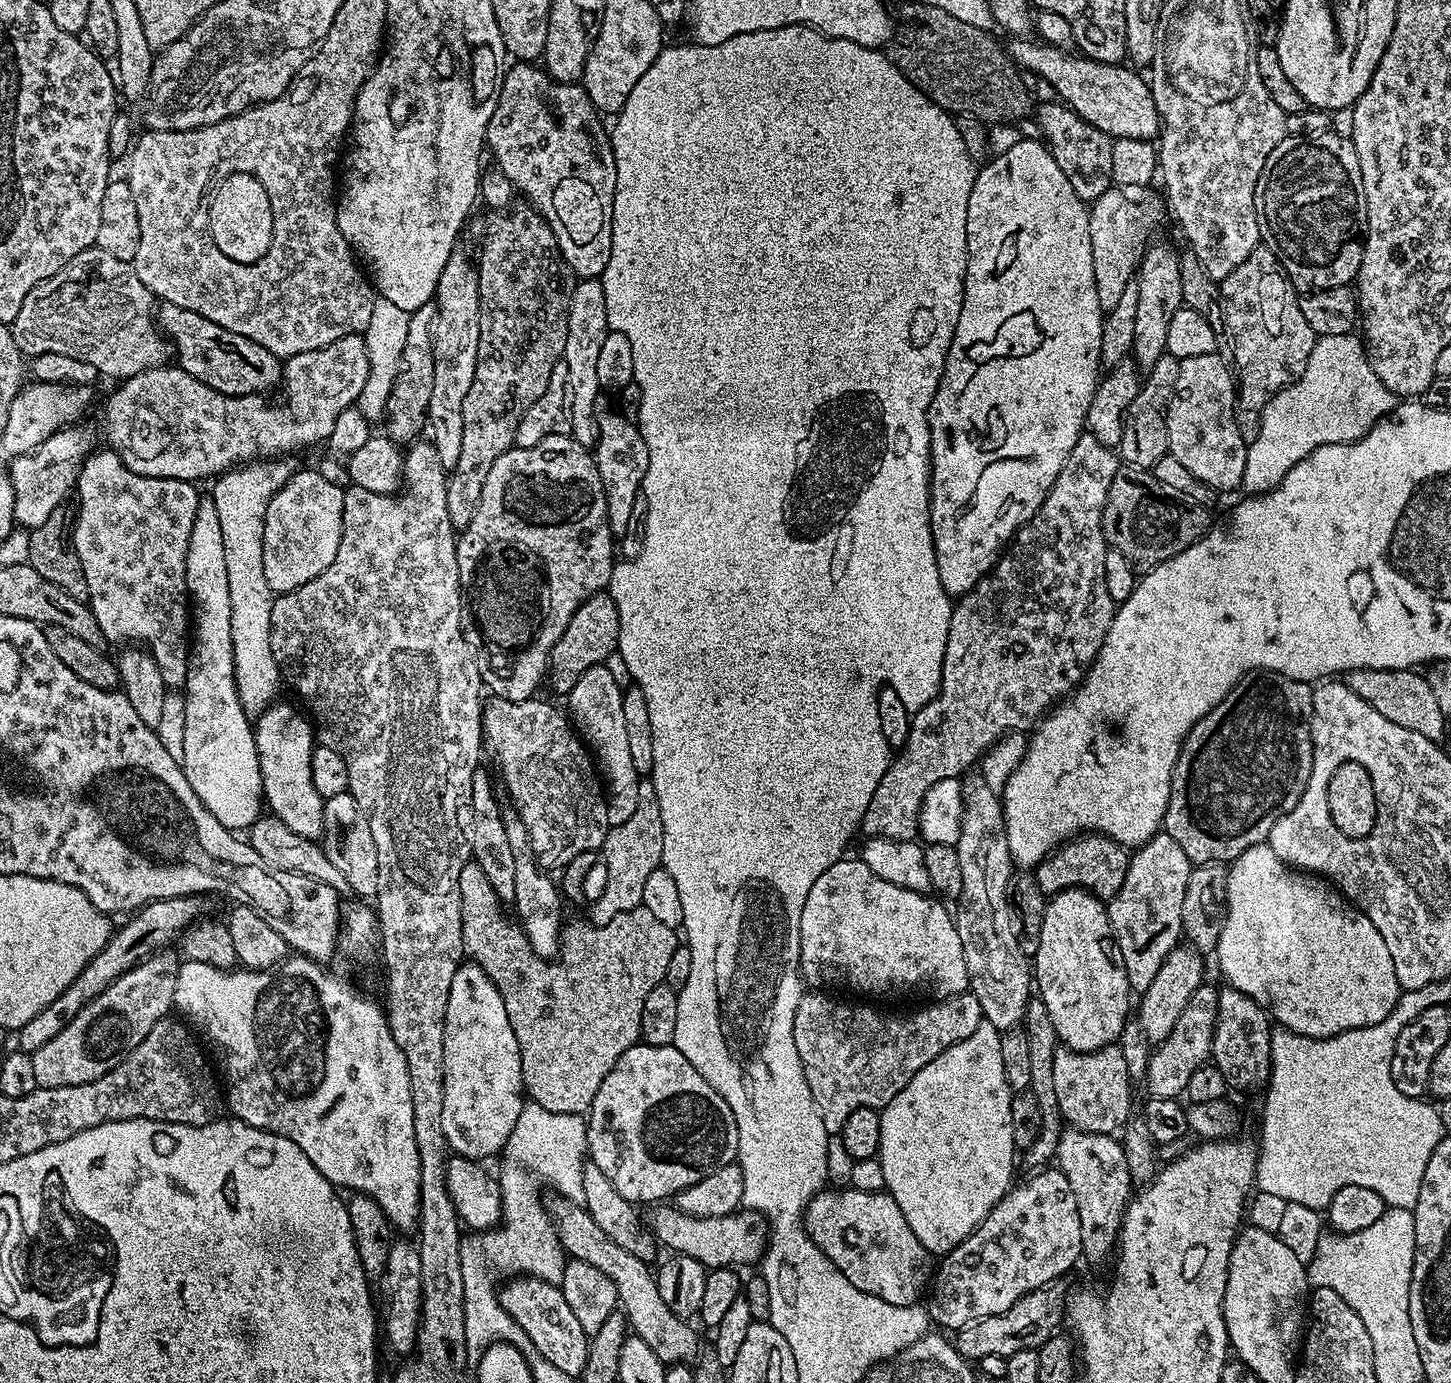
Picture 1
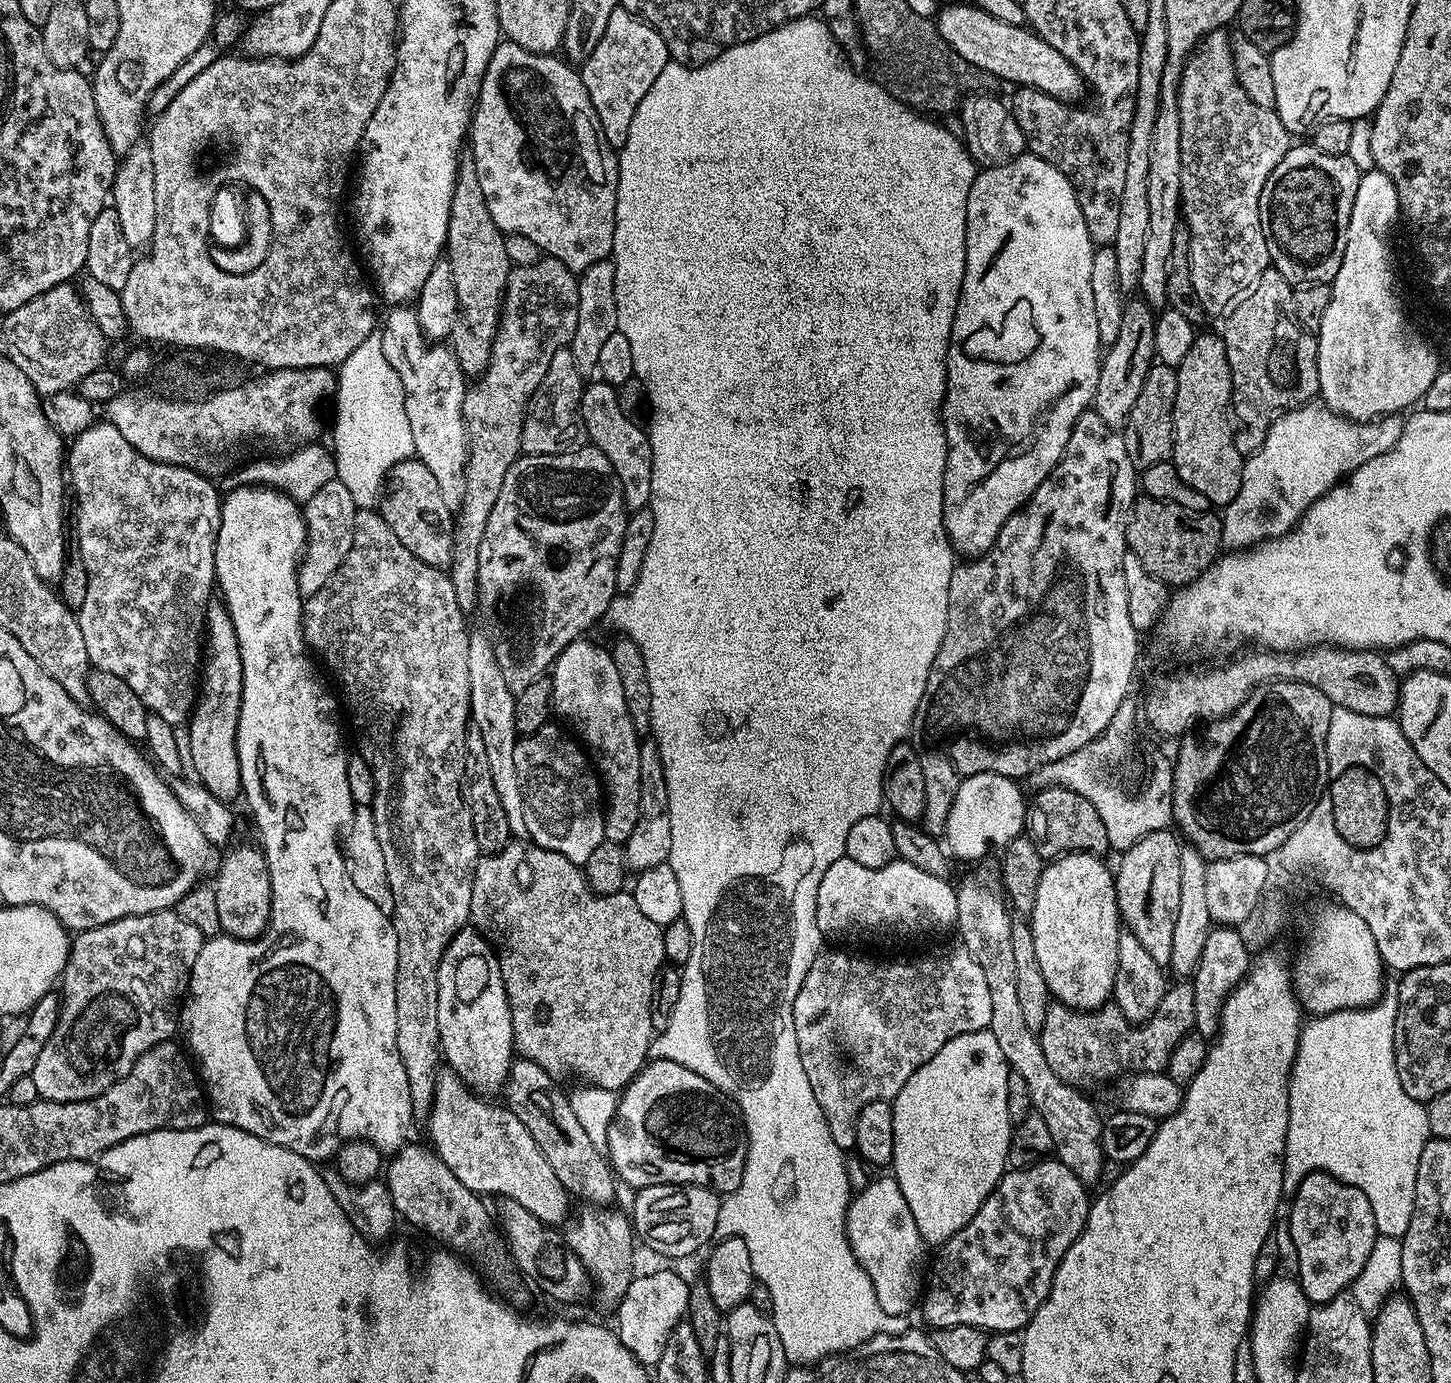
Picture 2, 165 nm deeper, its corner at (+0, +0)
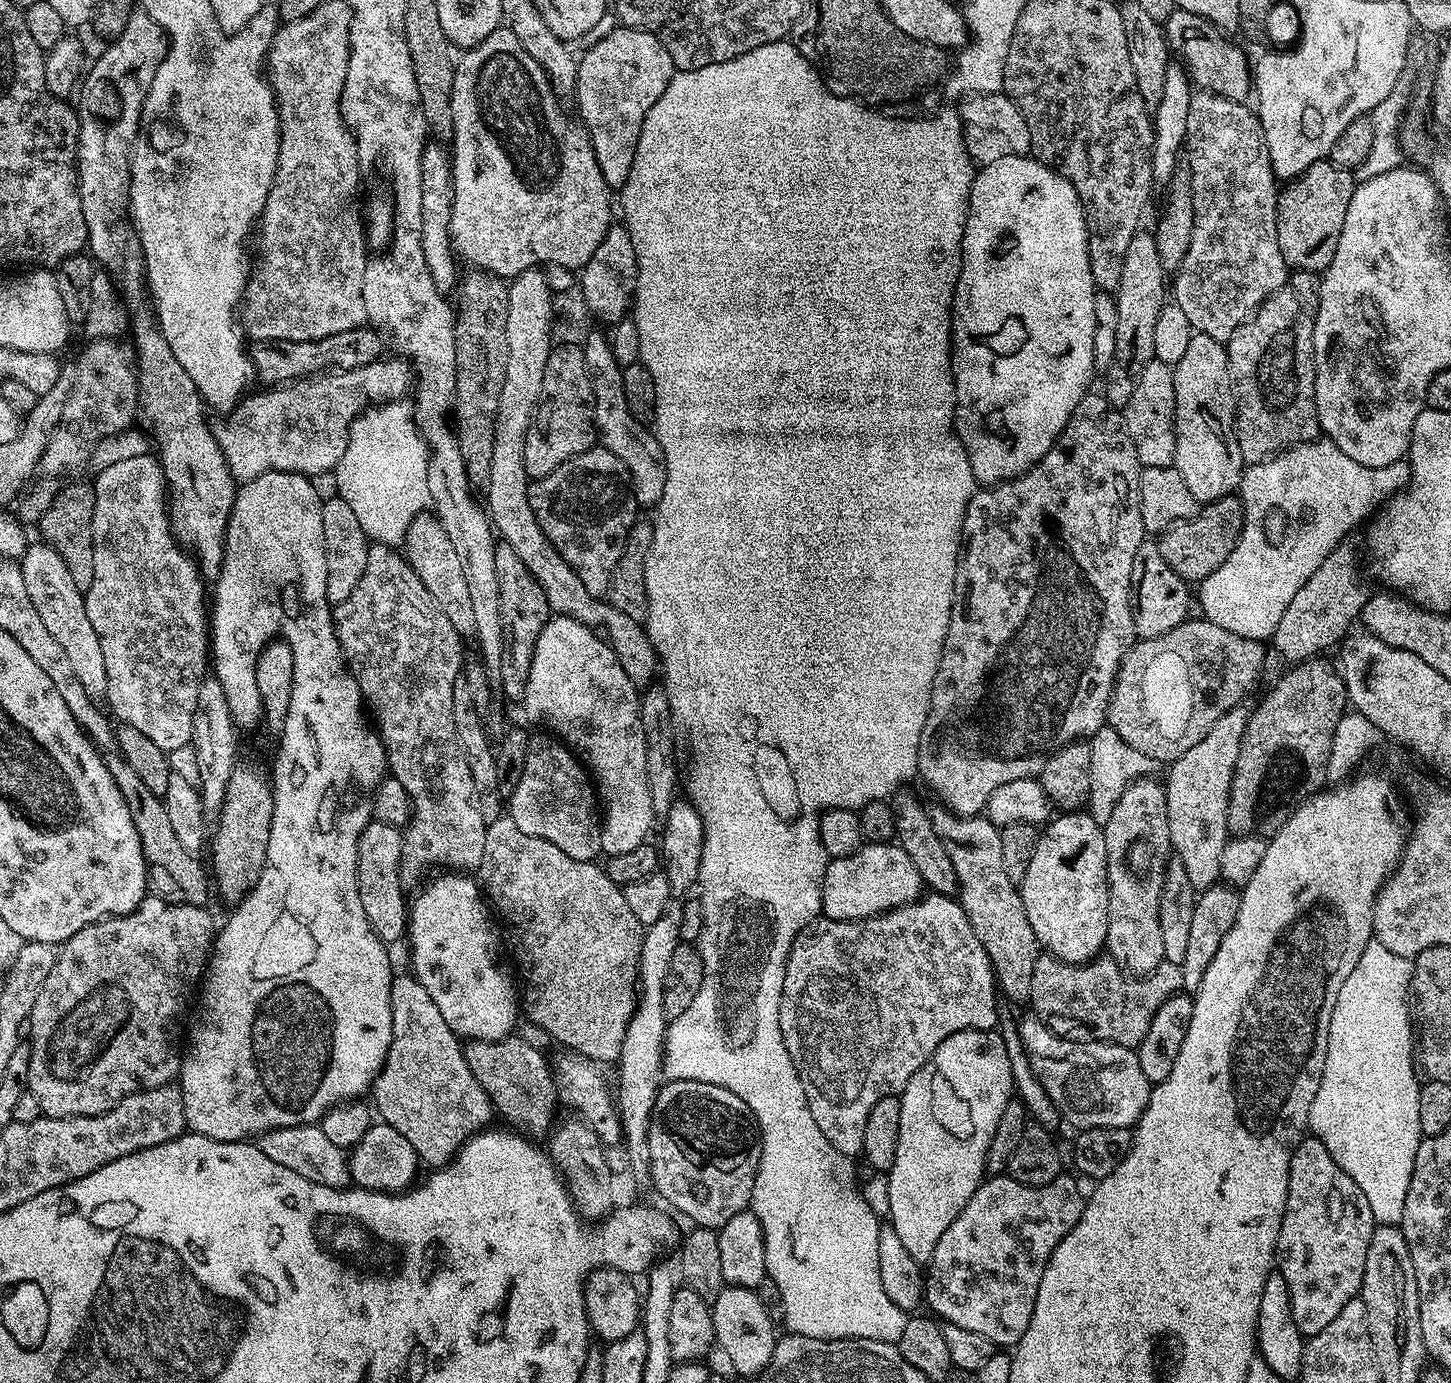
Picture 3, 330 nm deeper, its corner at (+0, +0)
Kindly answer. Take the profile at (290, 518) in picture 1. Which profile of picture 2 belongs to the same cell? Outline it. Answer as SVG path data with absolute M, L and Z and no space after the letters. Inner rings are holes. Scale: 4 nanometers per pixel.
M334 479L326 482L326 486L322 486L322 490L314 494L314 498L307 500L302 511L308 539L300 565L298 590L301 597L307 598L318 594L318 590L322 590L326 582L330 582L332 575L342 566L346 554L350 554L350 546L354 542L354 518L358 509L346 486Z

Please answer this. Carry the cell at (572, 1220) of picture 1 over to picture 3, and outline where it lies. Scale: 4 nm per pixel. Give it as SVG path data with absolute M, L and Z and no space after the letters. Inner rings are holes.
M393 975L390 990L390 1006L392 1007L392 1041L390 1050L384 1059L384 1066L372 1081L370 1089L371 1103L385 1124L394 1126L410 1146L414 1146L416 1155L425 1165L433 1169L443 1168L453 1159L456 1151L463 1146L470 1134L475 1134L489 1127L491 1116L494 1116L492 1099L478 1086L478 1078L470 1074L470 1066L466 1066L464 1044L450 1026L446 1026L446 1018L438 1011L438 1006L426 994L426 986L417 982L415 975Z

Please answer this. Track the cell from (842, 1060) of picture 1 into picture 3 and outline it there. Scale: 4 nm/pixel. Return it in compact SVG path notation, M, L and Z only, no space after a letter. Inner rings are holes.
M924 894L912 904L893 908L891 912L881 912L879 916L868 916L865 920L831 920L825 915L811 920L797 934L788 955L780 1003L780 1025L782 1038L786 1042L786 1050L790 1050L794 1070L798 1070L798 1078L802 1082L802 1090L806 1094L810 1114L814 1114L814 1122L818 1122L818 1130L826 1134L829 1142L843 1156L859 1157L864 1150L866 1118L870 1118L870 1110L874 1110L874 1106L877 1102L882 1102L882 1098L899 1097L910 1082L910 1078L914 1078L914 1074L918 1074L918 1070L926 1066L934 1050L938 1050L938 1046L942 1046L942 1042L950 1034L958 1034L966 1030L986 1032L995 1029L998 1024L996 996L998 1000L998 981L995 972L992 971L990 958L982 942L974 934L959 899L951 895Z

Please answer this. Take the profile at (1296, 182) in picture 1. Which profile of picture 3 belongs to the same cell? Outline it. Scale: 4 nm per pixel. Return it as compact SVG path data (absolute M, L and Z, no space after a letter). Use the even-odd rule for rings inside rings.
M1327 159L1311 164L1301 176L1283 185L1276 197L1276 225L1278 246L1289 269L1320 274L1330 266L1334 250L1338 250L1338 238L1342 238L1346 206L1350 206L1356 185L1349 169L1340 168Z

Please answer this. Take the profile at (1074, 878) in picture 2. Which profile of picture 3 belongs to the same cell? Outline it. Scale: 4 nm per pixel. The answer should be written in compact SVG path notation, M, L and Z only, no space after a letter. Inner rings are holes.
M1084 810L1057 815L1037 835L1034 858L1018 886L1041 949L1067 964L1086 964L1106 948L1108 863L1102 825Z

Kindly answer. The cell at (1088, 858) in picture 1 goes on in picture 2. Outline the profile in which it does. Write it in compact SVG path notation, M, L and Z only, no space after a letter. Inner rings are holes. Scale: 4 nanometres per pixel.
M1060 785L1041 788L1033 800L1031 797L1026 808L1026 834L1034 842L1040 856L1055 858L1065 852L1104 854L1104 851L1109 851L1106 829L1086 798Z

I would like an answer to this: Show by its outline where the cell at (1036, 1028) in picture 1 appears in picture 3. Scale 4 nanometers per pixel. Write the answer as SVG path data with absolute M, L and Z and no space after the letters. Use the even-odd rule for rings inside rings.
M943 806L933 807L930 813L934 830L941 838L957 874L958 899L974 934L990 958L1003 999L1005 996L1012 1004L1027 1005L1034 962L1042 955L1042 949L1030 926L1030 918L1026 918L1020 889L1006 875L1000 828L983 815L959 816Z

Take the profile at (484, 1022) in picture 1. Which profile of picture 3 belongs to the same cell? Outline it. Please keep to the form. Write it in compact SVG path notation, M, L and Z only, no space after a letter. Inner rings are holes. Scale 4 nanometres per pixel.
M444 870L436 875L440 876L434 877L413 900L412 897L410 900L406 944L412 947L413 969L411 968L411 971L414 973L417 982L422 986L426 986L426 994L430 994L434 1006L438 1006L438 1011L442 1013L442 1018L446 1018L446 1026L450 1026L450 1030L454 1030L457 1036L468 1040L500 1040L503 1036L511 1036L518 1023L518 988L517 985L516 988L512 985L512 976L504 969L504 964L500 961L500 940L496 937L495 930L492 929L492 920L488 917L490 908L482 895L481 885L473 877L473 881L468 877L471 875L465 874L460 870Z

